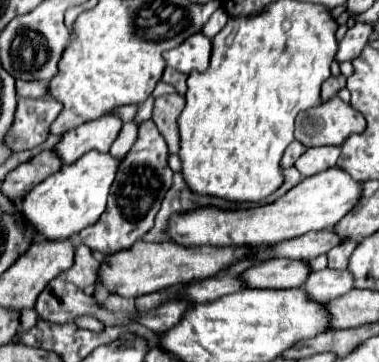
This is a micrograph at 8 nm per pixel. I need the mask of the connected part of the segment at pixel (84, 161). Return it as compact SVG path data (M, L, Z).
M89 151L75 163L63 165L57 173L47 177L25 195L21 203L21 213L25 221L47 239L65 239L93 225L105 211L107 195L115 181L119 161L119 157L109 157L109 153Z

